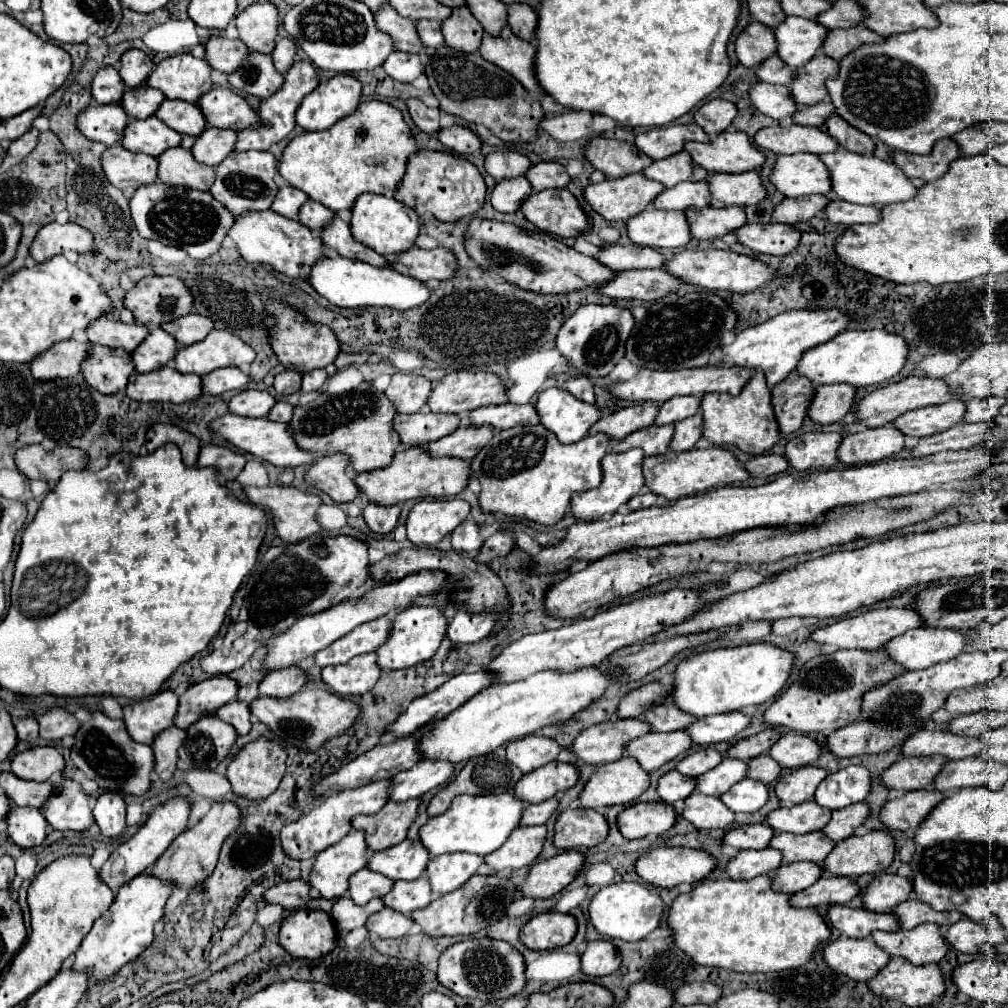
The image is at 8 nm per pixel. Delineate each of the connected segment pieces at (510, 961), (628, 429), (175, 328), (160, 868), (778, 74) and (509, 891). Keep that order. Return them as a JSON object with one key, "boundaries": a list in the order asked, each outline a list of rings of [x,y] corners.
{"boundaries":[[[[489,937],[483,939],[465,939],[449,949],[445,949],[439,957],[439,983],[463,997],[475,997],[483,1001],[499,1001],[509,999],[523,991],[527,985],[525,977],[525,957],[505,941],[495,941]]],[[[637,403],[625,409],[619,409],[607,417],[601,417],[589,431],[589,435],[593,433],[605,433],[609,435],[609,439],[619,441],[623,437],[627,437],[629,433],[643,429],[647,425],[653,423],[657,413],[657,405],[655,403]]],[[[189,313],[183,315],[171,323],[163,323],[161,329],[165,329],[167,333],[171,333],[179,345],[193,345],[197,341],[201,341],[203,337],[207,337],[213,331],[213,323],[211,319],[197,315],[197,313]]],[[[227,801],[213,803],[209,813],[195,827],[183,831],[167,847],[167,851],[147,869],[147,873],[157,877],[157,879],[163,879],[167,883],[173,883],[175,887],[195,887],[195,885],[199,885],[215,869],[223,841],[239,827],[239,823],[241,823],[241,815],[239,815],[239,807],[235,803],[227,803]]],[[[773,55],[769,57],[767,61],[763,61],[759,67],[757,67],[757,77],[765,83],[775,83],[775,85],[791,85],[793,79],[795,79],[795,73],[793,69],[789,69],[781,59],[779,55]]],[[[473,875],[459,891],[451,891],[441,895],[433,903],[423,909],[413,911],[415,923],[423,927],[423,933],[429,937],[443,937],[443,935],[473,935],[481,929],[487,929],[491,923],[497,923],[505,909],[519,897],[519,889],[511,883],[509,877],[503,875]]]]}

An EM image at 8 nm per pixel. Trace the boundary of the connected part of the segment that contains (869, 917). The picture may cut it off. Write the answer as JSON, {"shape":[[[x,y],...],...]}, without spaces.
{"shape":[[[833,905],[829,909],[831,925],[837,927],[845,937],[869,937],[873,931],[897,931],[899,919],[893,913],[873,913],[867,909],[851,909],[843,905]]]}

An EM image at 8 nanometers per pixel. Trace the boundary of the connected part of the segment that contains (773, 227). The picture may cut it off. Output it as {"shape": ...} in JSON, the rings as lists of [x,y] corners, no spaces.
{"shape":[[[749,223],[735,233],[743,245],[753,249],[755,253],[767,255],[787,255],[797,247],[801,239],[797,229],[783,223]]]}

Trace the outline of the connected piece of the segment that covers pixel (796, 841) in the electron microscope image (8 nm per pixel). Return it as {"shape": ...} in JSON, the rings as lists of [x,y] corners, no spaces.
{"shape":[[[823,831],[807,835],[777,833],[771,841],[771,847],[783,853],[783,863],[793,863],[793,861],[823,863],[825,857],[835,847],[835,841],[831,841]]]}

